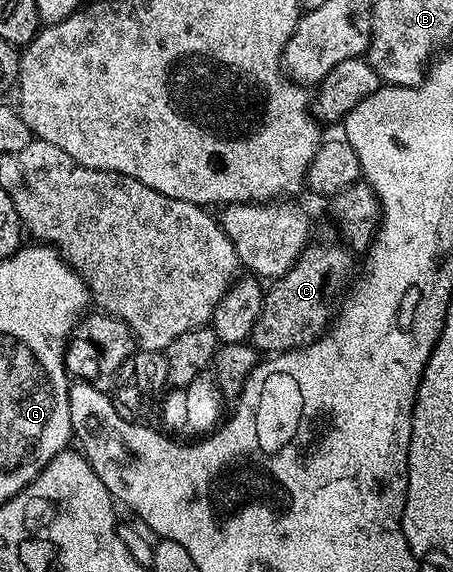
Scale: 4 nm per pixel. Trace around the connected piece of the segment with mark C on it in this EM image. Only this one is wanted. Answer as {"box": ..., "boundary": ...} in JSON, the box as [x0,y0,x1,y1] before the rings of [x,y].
{"box":[251,239,354,352],"boundary":[[[329,239],[326,243],[310,242],[294,261],[292,269],[264,288],[265,296],[259,309],[259,321],[255,321],[251,336],[251,342],[258,352],[292,351],[294,347],[315,342],[330,326],[339,303],[339,292],[354,278],[354,252],[344,242],[334,239]]]}

